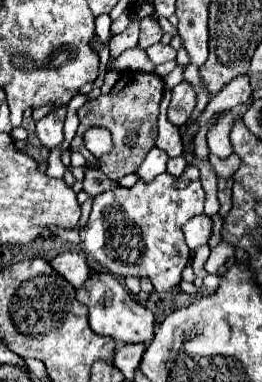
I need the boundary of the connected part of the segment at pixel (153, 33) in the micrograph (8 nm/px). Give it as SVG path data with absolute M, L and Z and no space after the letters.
M153 17L141 19L141 37L139 37L139 47L141 49L147 49L153 43L159 43L161 35L163 35L163 31L161 31L157 19L153 19Z

